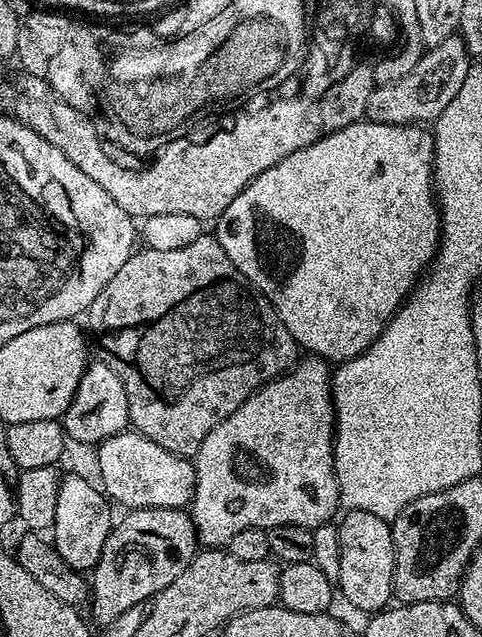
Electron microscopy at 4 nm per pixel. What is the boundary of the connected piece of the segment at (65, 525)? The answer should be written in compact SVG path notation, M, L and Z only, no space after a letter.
M71 473L60 480L53 544L69 567L78 571L94 569L97 559L101 559L101 547L105 547L105 539L111 533L111 509L113 510L112 502L100 486Z

